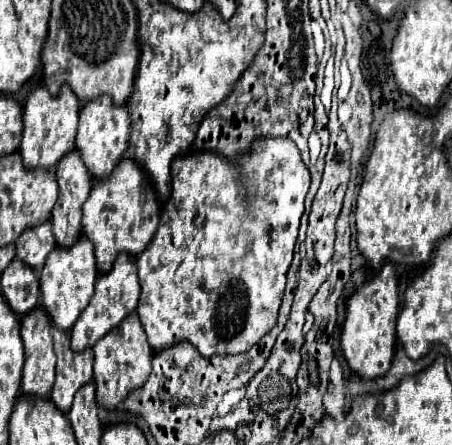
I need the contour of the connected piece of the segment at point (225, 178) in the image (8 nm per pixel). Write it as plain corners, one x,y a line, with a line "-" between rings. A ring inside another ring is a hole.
261,139
255,141
255,149
245,155
245,159
239,161
227,161
219,153
205,153
205,151
193,151
185,157
177,157
171,165
171,179
173,179
173,189
171,197
163,207
161,213
161,223
159,229
149,243
149,247
137,257
137,273
139,273
139,283
141,283
141,297
135,313
141,319
141,325
147,333
149,345
155,351
163,351
173,347
175,343
189,341
193,347
203,357
211,355
235,355
235,353
245,353
245,349
251,349
275,323
277,323
277,313
281,307
283,299
283,289
285,289
285,277
293,259
293,247
297,241
297,231
299,231
299,219
303,215
303,199
309,189
309,171
303,167
299,149
293,141
289,139

